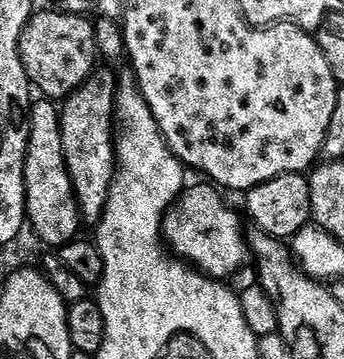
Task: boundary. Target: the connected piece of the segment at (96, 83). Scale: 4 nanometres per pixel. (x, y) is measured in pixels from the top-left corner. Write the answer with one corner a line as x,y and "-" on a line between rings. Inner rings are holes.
107,67
95,69
92,76
64,100
60,112
65,169
72,181
82,224
87,227
95,227
101,221
117,170
114,131
117,77
109,70

